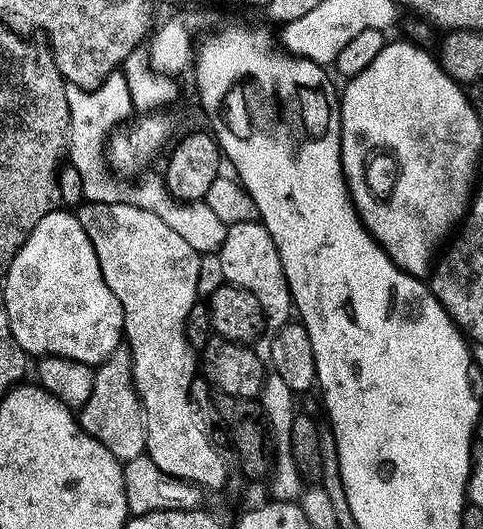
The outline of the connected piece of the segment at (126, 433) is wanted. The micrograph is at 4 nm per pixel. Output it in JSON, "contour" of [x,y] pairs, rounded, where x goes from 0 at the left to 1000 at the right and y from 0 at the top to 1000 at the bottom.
{"contour":[[[238,662],[236,669],[197,698],[190,749],[157,783],[161,802],[182,824],[207,832],[232,862],[259,877],[275,866],[296,864],[302,849],[302,800],[294,781],[294,758],[277,739],[277,705],[269,694],[269,664]]]}

